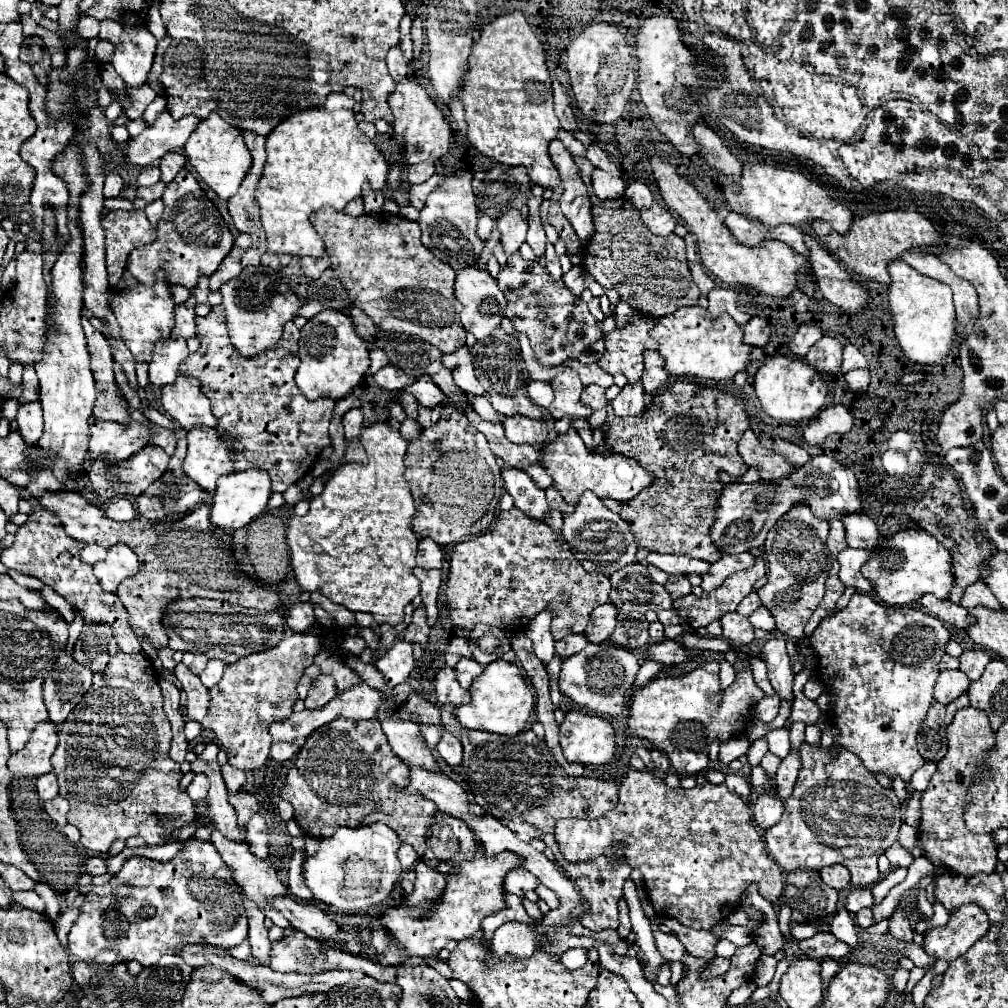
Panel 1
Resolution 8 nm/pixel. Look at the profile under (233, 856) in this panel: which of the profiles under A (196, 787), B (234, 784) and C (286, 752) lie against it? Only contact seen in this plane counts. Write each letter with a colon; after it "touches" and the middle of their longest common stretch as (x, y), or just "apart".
A: apart
B: apart
C: apart

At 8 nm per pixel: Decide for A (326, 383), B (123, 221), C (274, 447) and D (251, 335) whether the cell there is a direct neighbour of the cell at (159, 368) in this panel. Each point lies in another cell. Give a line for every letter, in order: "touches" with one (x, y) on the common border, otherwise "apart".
A: apart
B: apart
C: touches (183, 361)
D: apart

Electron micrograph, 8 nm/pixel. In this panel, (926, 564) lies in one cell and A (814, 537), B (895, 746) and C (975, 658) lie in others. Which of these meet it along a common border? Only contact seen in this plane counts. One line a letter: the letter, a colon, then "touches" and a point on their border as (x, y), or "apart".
A: apart
B: touches (895, 606)
C: apart

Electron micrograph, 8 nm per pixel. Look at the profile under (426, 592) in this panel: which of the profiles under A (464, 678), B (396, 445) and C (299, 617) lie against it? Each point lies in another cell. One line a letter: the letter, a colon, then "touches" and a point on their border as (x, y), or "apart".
A: apart
B: touches (416, 579)
C: apart

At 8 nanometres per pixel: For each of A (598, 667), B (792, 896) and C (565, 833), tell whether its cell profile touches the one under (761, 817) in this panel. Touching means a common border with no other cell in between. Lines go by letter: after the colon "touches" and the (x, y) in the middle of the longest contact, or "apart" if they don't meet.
A: apart
B: apart
C: touches (753, 819)

